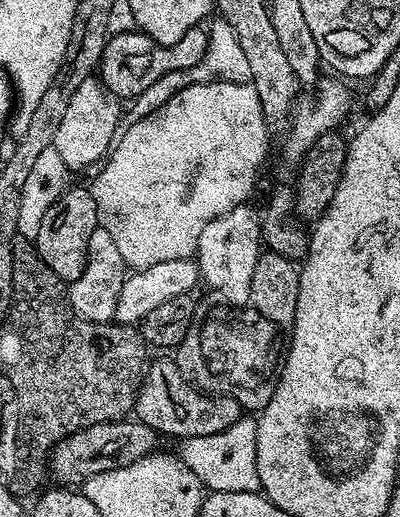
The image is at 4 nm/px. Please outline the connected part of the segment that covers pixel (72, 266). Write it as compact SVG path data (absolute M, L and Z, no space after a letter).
M67 187L66 192L48 210L48 214L44 214L36 241L40 258L48 270L52 270L52 274L56 274L63 282L80 278L81 271L85 268L92 232L100 227L94 192L89 187L74 187Z

